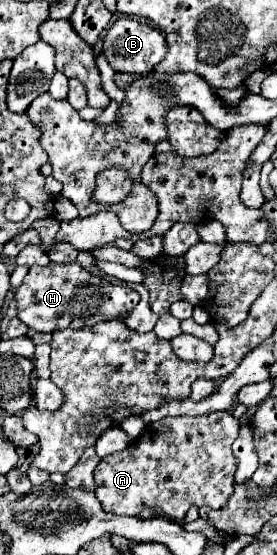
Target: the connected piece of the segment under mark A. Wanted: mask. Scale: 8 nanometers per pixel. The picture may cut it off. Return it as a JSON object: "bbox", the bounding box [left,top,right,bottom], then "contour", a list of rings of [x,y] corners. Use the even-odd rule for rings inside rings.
{"bbox":[95,411,239,523],"contour":[[[217,411],[211,413],[211,435],[203,429],[199,431],[199,421],[193,417],[167,417],[161,419],[159,423],[147,425],[143,433],[129,443],[127,449],[121,453],[113,453],[109,457],[103,457],[95,469],[95,495],[99,503],[103,505],[105,511],[111,511],[115,515],[139,515],[145,507],[157,509],[163,517],[169,517],[177,523],[183,521],[185,513],[189,511],[191,505],[197,507],[213,507],[221,509],[227,503],[227,497],[233,493],[233,473],[237,469],[235,457],[231,453],[231,445],[239,435],[239,419],[235,419],[227,411]]]}

